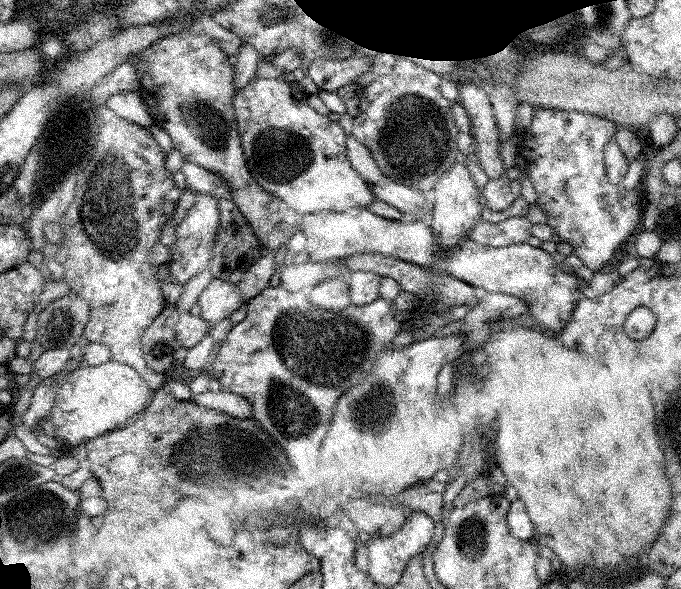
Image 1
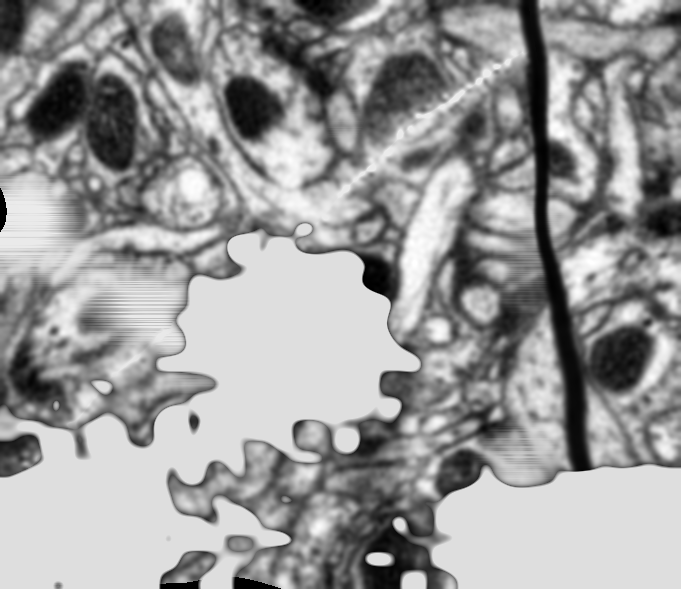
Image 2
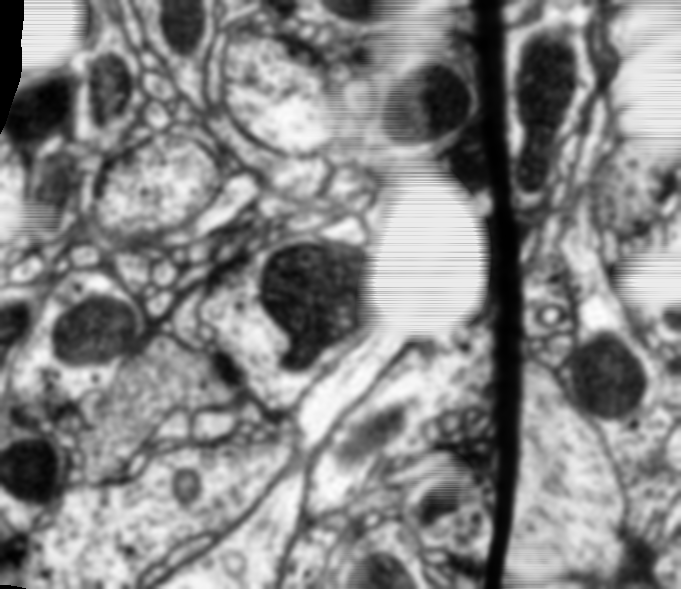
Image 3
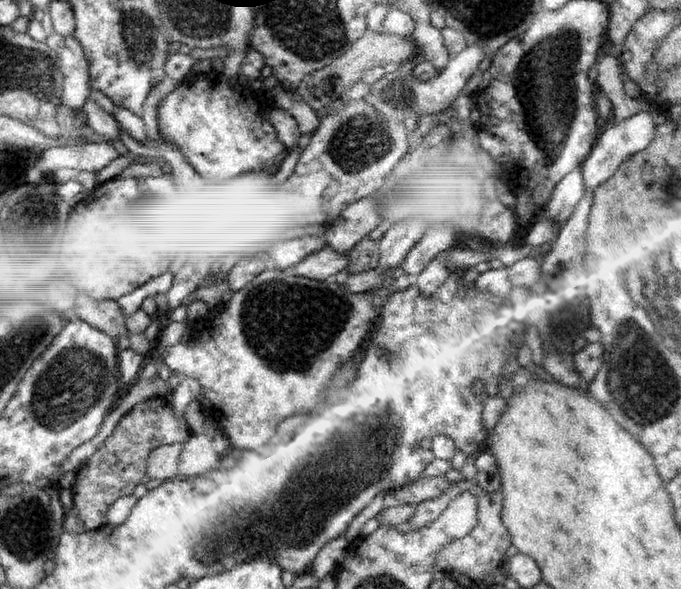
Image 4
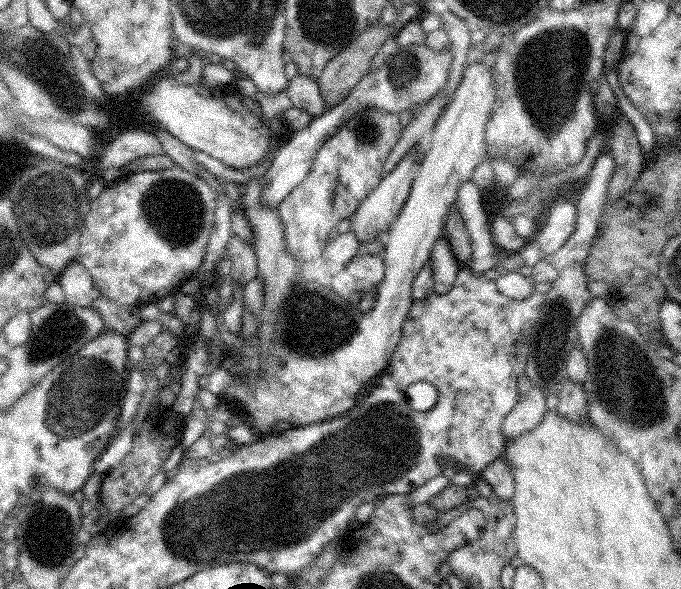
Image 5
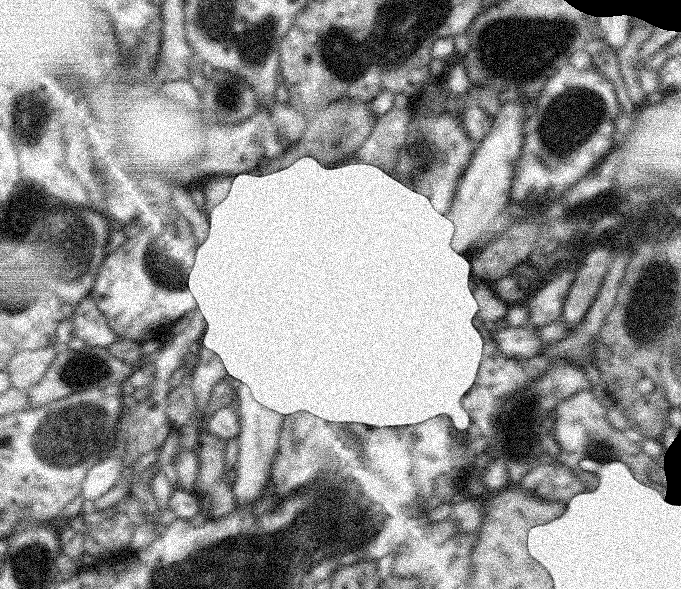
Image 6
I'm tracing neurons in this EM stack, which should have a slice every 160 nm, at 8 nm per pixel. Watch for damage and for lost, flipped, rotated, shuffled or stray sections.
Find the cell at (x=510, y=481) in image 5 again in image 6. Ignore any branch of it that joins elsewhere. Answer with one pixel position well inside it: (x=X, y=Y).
(x=470, y=513)

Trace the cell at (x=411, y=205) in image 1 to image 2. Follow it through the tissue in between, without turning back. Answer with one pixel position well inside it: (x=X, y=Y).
(x=339, y=113)

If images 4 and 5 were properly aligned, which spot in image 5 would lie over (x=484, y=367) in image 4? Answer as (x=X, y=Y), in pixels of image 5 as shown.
(x=483, y=383)

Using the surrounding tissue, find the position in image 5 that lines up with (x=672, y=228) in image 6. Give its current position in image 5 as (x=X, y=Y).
(x=655, y=188)

